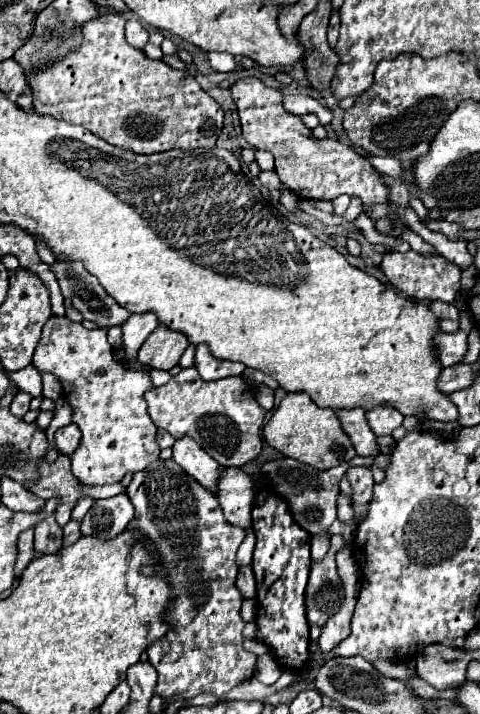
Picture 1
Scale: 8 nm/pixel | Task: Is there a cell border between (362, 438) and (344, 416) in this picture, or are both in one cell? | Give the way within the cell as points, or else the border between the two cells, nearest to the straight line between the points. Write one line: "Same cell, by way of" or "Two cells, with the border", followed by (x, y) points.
Same cell, by way of (362, 422)

